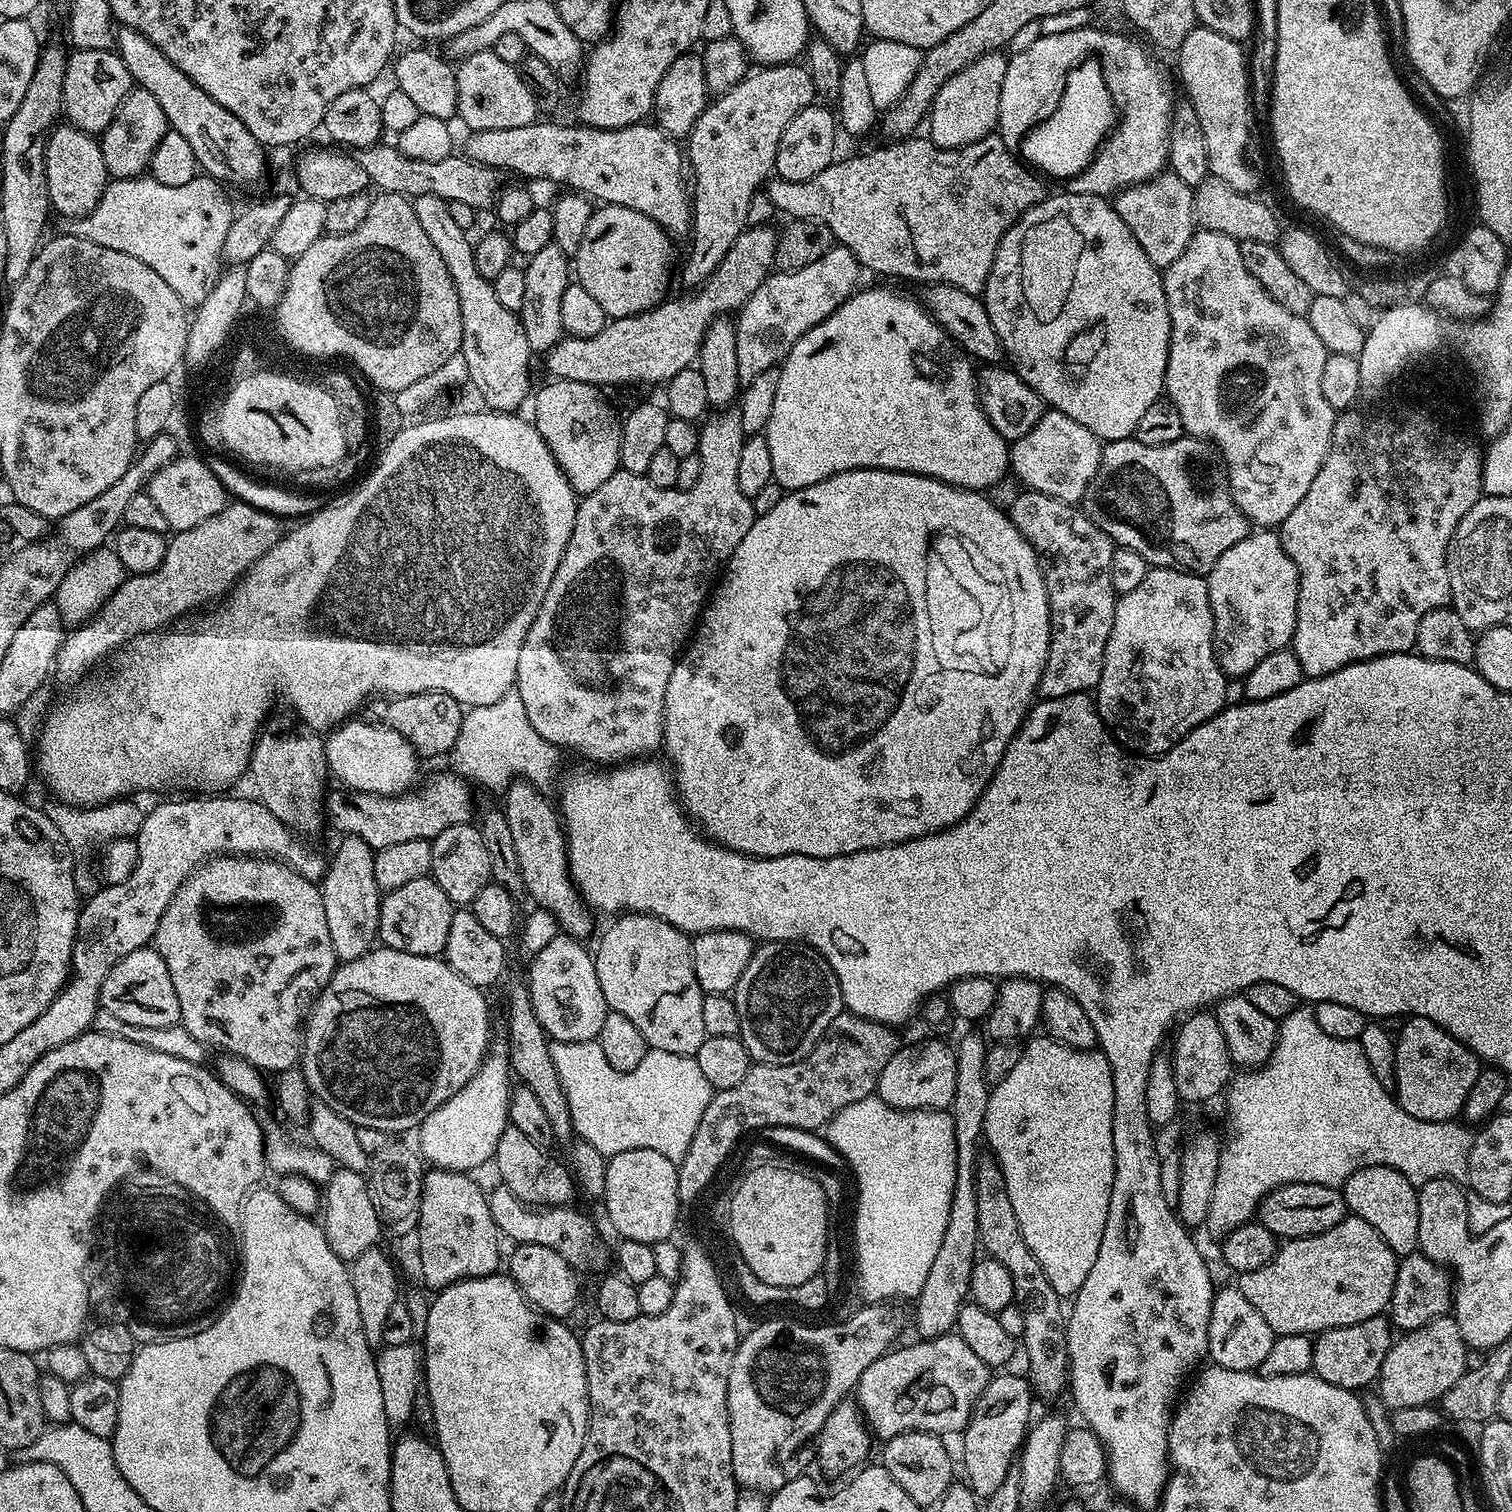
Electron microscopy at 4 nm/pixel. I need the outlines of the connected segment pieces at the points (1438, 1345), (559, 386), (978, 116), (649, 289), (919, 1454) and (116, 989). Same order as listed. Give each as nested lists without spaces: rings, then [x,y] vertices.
[[[1451,1315],[1440,1316],[1437,1320],[1431,1320],[1424,1328],[1401,1335],[1393,1343],[1380,1367],[1380,1399],[1392,1410],[1422,1408],[1439,1401],[1465,1372],[1468,1352]]]
[[[553,379],[536,396],[534,423],[538,434],[563,470],[573,492],[587,494],[598,490],[610,474],[620,468],[620,425],[599,387],[586,382]]]
[[[1003,51],[988,52],[954,74],[938,91],[926,117],[927,135],[937,148],[961,148],[989,135],[1000,122],[1002,82],[1009,57]]]
[[[604,204],[593,211],[574,257],[574,276],[614,320],[655,308],[665,299],[672,244],[667,232],[646,214],[626,206]]]
[[[900,1432],[894,1438],[883,1441],[884,1460],[882,1466],[918,1502],[921,1510],[931,1509],[939,1504],[952,1487],[954,1477],[952,1477],[952,1456],[948,1453],[945,1441],[934,1435],[933,1432]]]
[[[152,946],[126,954],[108,971],[102,982],[100,1007],[130,1026],[164,1028],[180,1024],[178,994],[174,994],[170,970],[166,970],[166,962]]]

